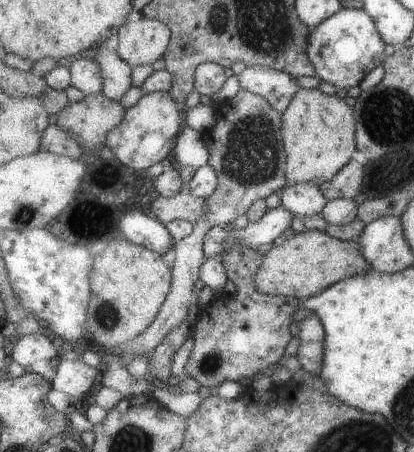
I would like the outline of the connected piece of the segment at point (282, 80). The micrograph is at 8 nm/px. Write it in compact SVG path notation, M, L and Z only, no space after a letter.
M246 66L238 75L241 89L262 95L284 114L299 90L299 79L285 71L265 66Z

